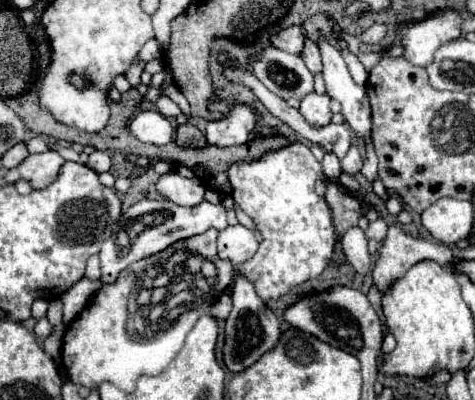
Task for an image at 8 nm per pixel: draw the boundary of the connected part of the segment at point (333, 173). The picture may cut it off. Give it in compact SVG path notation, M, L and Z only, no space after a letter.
M324 154L324 160L322 160L322 170L326 174L328 180L336 182L342 174L342 168L340 168L340 160L334 156L334 154Z

